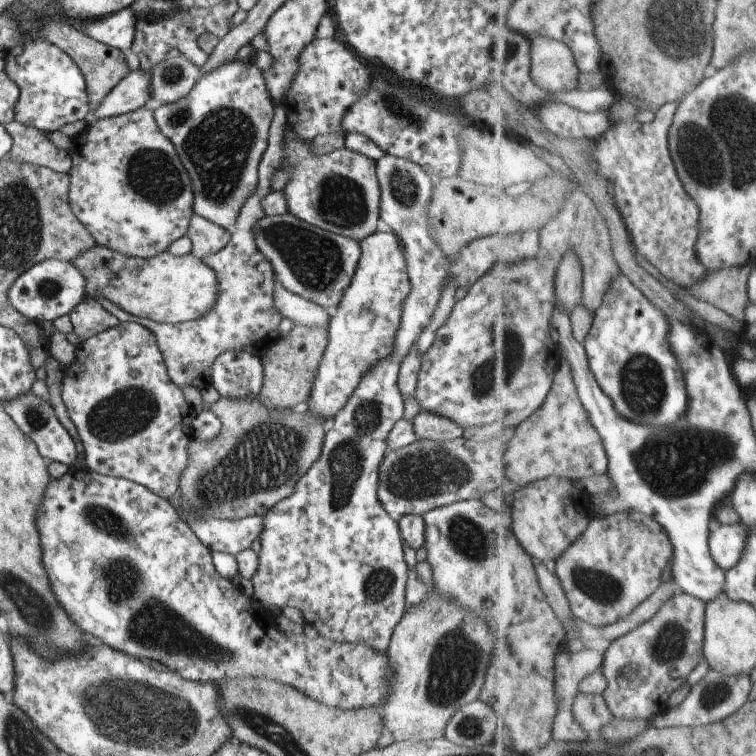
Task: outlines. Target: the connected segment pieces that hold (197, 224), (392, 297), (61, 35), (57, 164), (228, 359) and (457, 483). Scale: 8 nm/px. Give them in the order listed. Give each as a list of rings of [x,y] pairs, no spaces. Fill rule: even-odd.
[[[193,213],[185,234],[191,240],[191,252],[199,259],[220,252],[230,242],[231,232]]]
[[[374,232],[359,243],[361,257],[350,286],[329,320],[328,344],[316,367],[305,407],[328,425],[345,407],[361,378],[395,348],[401,312],[411,291],[405,252],[394,232]]]
[[[55,16],[45,17],[41,23],[45,24],[41,29],[41,37],[62,49],[80,68],[86,80],[89,107],[91,111],[96,111],[103,98],[129,73],[124,52],[97,41],[66,23],[60,23]]]
[[[14,120],[5,127],[13,140],[8,154],[13,161],[48,167],[57,173],[70,172],[72,161],[69,151],[57,148],[42,131]]]
[[[230,349],[213,362],[211,385],[227,399],[256,399],[263,387],[261,357]]]
[[[459,436],[449,441],[433,441],[432,439],[416,439],[407,447],[390,451],[382,459],[379,468],[378,481],[378,498],[379,502],[386,509],[386,512],[396,521],[404,515],[426,514],[428,511],[454,504],[458,501],[468,499],[481,499],[482,494],[472,494],[468,484],[474,478],[474,470],[478,466],[474,466],[474,458],[472,458],[472,450],[468,446],[468,441],[464,440],[464,436]]]

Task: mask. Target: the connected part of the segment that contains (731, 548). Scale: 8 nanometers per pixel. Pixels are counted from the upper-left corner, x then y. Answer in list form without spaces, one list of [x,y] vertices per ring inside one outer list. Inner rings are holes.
[[[744,522],[714,526],[710,537],[711,551],[716,562],[726,572],[742,562],[749,536],[749,525]]]

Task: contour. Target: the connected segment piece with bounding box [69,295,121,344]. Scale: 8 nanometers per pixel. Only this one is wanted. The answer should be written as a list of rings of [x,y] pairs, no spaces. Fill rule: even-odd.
[[[86,296],[69,314],[73,331],[82,342],[103,330],[118,326],[121,321],[110,314],[96,299]]]

